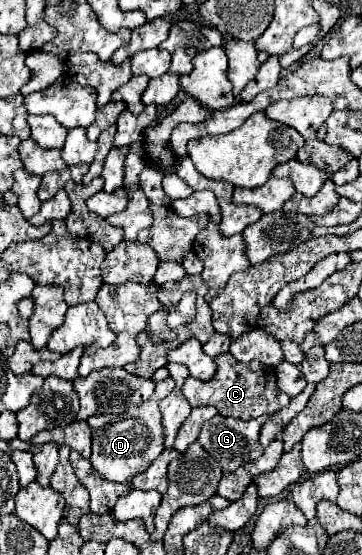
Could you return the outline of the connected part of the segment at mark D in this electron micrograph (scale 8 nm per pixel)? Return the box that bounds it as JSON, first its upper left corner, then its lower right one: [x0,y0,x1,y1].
[87,376,175,484]

